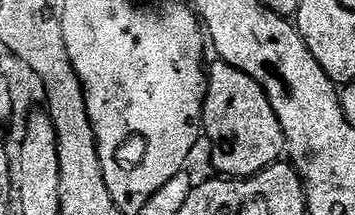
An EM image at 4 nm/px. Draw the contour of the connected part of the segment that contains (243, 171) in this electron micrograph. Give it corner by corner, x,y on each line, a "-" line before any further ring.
225,61
215,64
206,73
202,114
202,133
211,145
210,165
224,179
255,177
281,160
286,149
284,132
258,82

